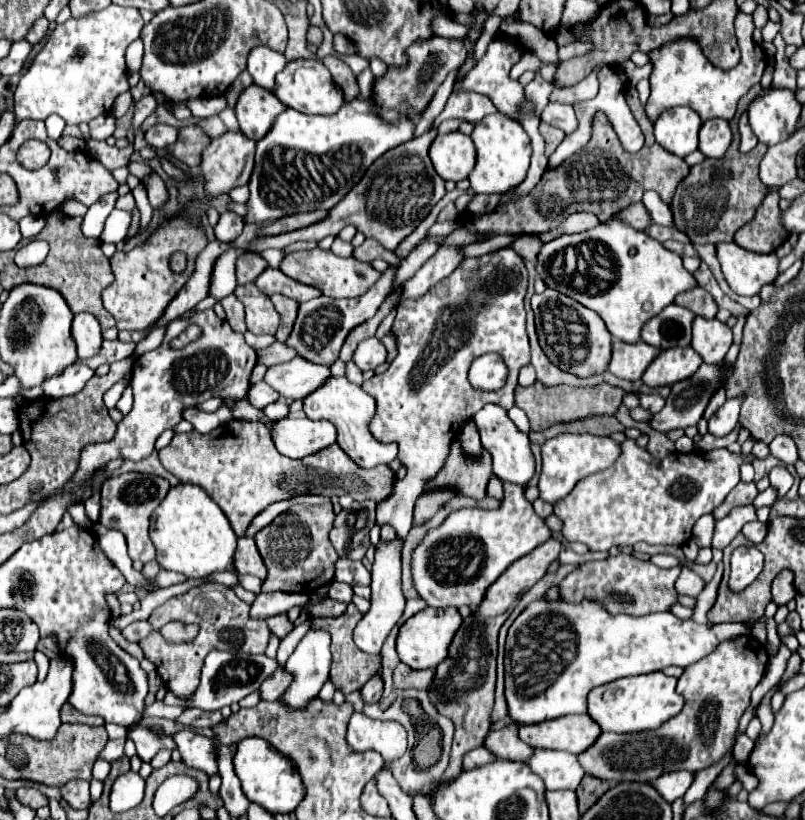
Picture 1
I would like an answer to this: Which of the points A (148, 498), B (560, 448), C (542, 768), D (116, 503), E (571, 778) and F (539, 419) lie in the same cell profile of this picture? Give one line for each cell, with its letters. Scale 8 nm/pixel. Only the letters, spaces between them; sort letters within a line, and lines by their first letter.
A D
B
C E
F

